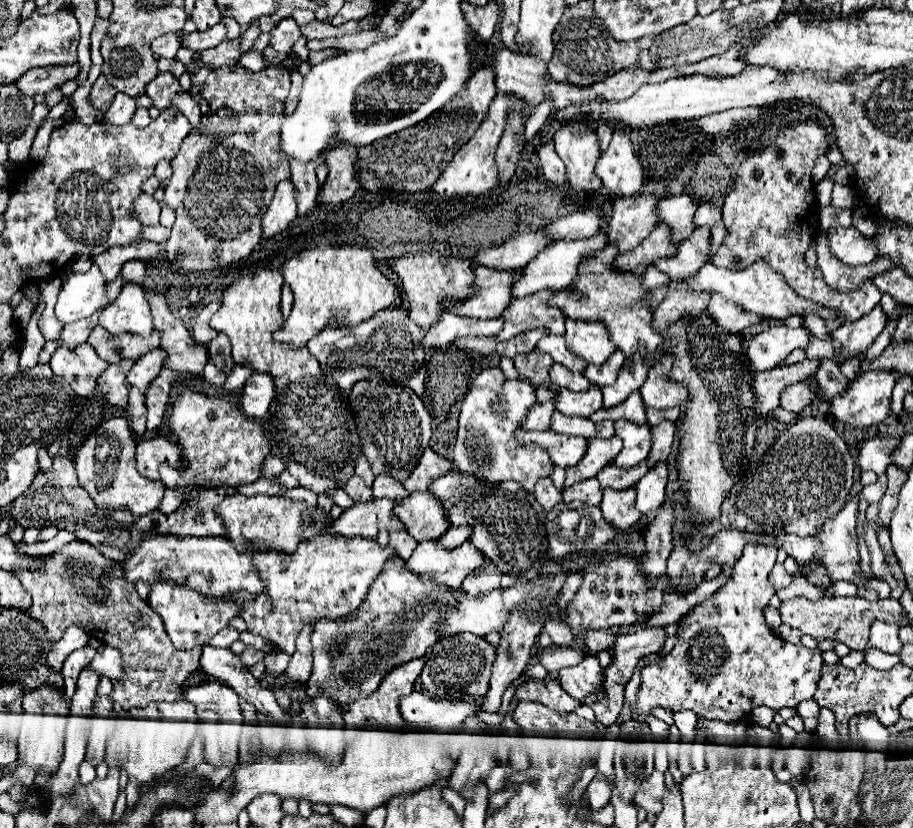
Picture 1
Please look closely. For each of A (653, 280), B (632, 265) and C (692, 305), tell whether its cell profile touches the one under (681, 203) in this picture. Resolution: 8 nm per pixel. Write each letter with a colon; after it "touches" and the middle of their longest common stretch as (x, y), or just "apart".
A: apart
B: touches (669, 231)
C: apart

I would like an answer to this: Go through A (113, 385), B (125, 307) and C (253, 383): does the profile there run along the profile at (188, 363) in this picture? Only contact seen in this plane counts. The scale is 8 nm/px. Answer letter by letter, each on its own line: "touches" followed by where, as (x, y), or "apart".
A: apart
B: touches (150, 309)
C: apart

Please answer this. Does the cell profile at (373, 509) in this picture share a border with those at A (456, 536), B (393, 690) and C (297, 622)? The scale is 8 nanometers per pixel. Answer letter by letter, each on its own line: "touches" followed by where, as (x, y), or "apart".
A: apart
B: apart
C: touches (349, 537)

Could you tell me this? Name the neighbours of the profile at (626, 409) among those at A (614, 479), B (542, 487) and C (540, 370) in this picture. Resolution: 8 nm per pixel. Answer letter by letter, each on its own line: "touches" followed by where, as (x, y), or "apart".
A: apart
B: apart
C: apart

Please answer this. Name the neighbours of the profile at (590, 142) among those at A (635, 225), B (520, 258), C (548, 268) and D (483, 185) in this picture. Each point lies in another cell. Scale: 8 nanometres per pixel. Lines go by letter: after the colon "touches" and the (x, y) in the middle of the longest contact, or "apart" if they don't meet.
A: apart
B: apart
C: apart
D: apart

